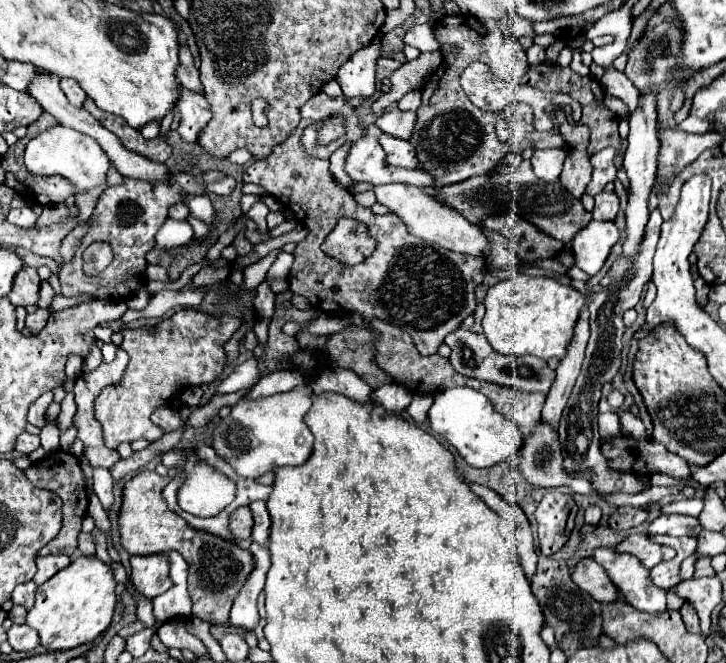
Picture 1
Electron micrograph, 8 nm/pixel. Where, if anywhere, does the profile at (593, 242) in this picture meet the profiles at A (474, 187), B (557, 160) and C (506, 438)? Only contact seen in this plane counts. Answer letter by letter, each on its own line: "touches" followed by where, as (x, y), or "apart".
A: touches (576, 234)
B: apart
C: apart

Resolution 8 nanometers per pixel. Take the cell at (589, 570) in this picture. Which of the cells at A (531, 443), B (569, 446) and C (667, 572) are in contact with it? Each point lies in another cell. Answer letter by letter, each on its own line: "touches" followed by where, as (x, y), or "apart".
A: apart
B: apart
C: apart

